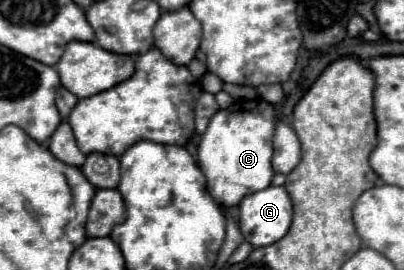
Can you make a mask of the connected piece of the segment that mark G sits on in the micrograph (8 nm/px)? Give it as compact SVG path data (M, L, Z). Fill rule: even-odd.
M268 186L240 202L240 232L254 248L278 242L290 222L292 202L284 186Z

